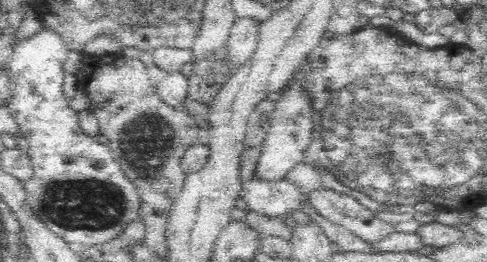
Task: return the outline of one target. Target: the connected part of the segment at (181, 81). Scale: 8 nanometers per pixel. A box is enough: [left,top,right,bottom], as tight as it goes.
[117,47,187,108]

